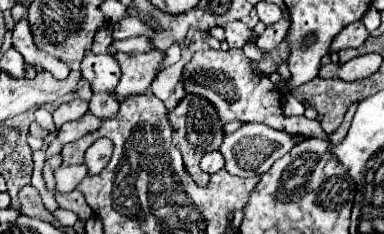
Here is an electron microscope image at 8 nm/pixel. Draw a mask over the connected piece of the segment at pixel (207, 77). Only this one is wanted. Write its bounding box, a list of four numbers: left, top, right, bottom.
[183,49,329,139]

